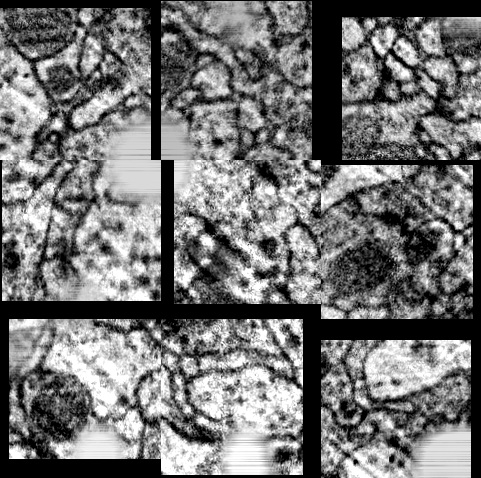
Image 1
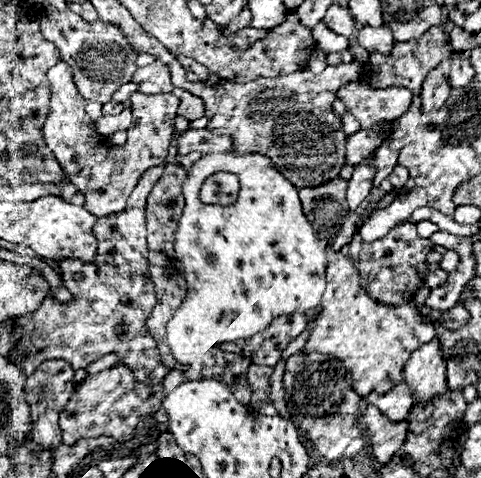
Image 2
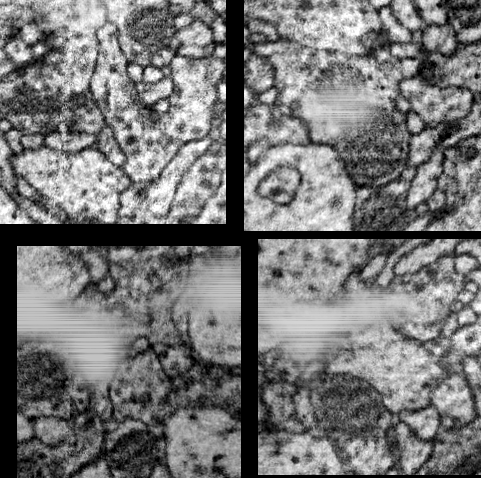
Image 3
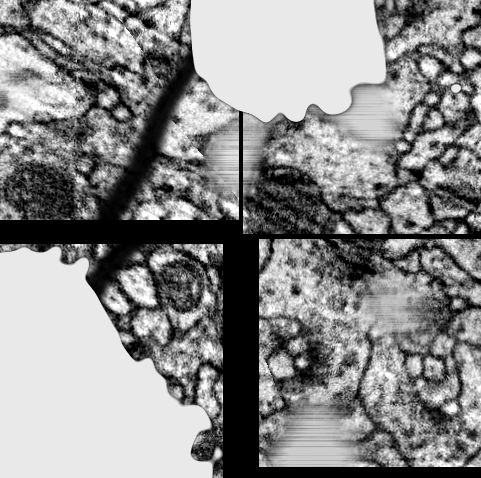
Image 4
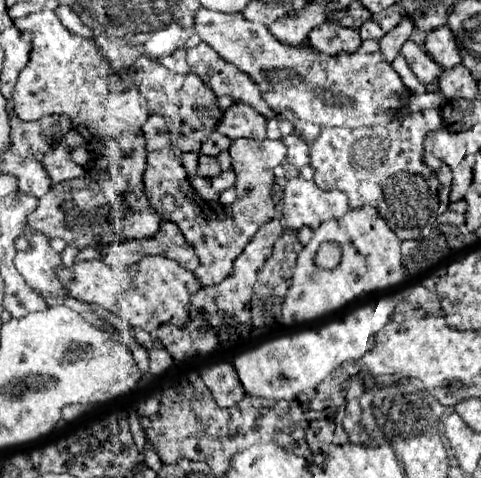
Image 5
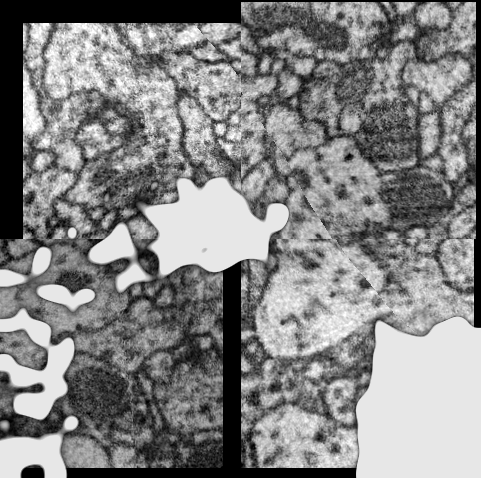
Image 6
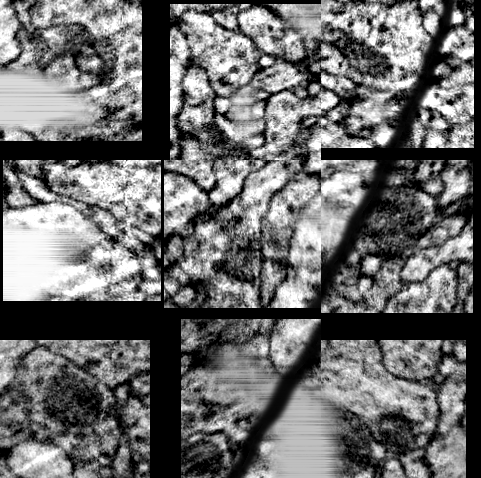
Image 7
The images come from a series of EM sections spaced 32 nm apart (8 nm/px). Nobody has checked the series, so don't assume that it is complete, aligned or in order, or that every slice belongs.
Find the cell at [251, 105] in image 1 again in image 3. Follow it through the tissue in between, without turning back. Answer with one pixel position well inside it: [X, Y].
[260, 77]

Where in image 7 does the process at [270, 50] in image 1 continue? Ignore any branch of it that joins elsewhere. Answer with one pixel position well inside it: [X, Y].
[380, 46]

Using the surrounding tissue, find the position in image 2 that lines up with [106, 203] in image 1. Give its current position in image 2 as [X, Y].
[199, 206]

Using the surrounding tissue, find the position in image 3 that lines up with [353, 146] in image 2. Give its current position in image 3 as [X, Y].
[417, 145]

